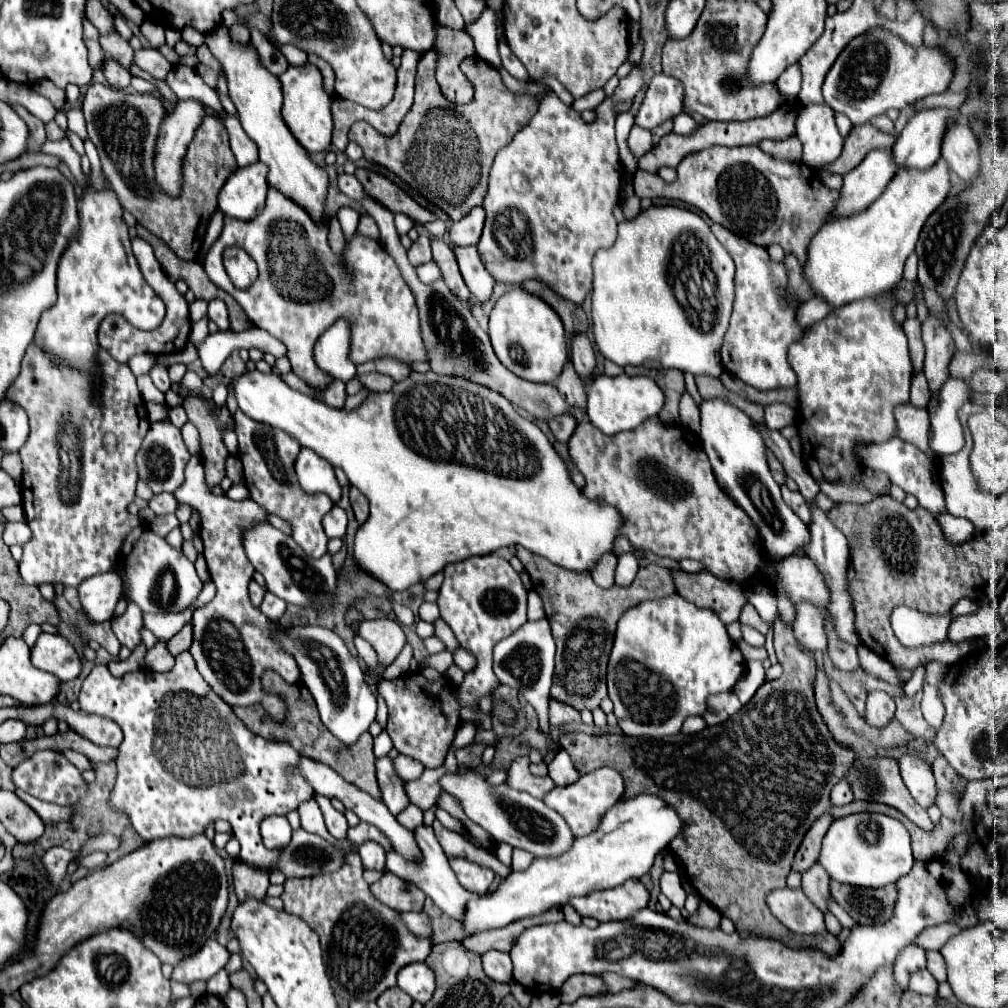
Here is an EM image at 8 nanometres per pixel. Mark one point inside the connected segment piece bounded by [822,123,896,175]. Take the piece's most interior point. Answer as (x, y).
(863, 138)

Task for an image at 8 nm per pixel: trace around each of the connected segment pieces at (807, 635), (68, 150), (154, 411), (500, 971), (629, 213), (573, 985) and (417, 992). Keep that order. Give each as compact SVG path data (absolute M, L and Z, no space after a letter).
M798 607L796 621L794 621L794 637L806 651L826 649L824 627L820 623L820 615L816 615L816 607Z
M46 139L46 141L42 143L40 151L42 151L42 153L50 153L50 155L58 155L58 157L68 165L68 169L72 171L72 175L74 175L76 183L78 183L80 187L86 187L88 179L86 179L86 175L84 175L84 171L82 171L80 155L72 149L72 145L70 145L70 141L68 141L68 139L62 139L62 141L56 141L56 143Z
M148 401L146 407L148 407L148 413L150 413L150 421L162 421L162 419L166 419L166 411L168 411L166 403Z
M486 951L482 955L482 967L484 967L486 975L494 981L500 981L500 983L512 981L512 961L510 961L508 953Z
M633 195L632 197L626 199L622 206L624 216L627 219L633 219L634 217L636 217L636 215L638 215L641 210L640 203L641 200L636 195Z
M584 973L568 977L566 983L558 991L558 995L564 1003L574 1003L578 997L598 995L598 993L606 993L602 979L598 979L596 975L584 975Z
M410 963L398 971L398 987L414 1001L426 1003L434 993L434 971L426 963Z

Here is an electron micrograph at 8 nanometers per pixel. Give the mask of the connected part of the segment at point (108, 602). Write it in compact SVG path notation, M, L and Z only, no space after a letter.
M116 571L88 577L84 583L80 583L78 595L88 619L96 623L108 621L112 619L116 603L122 597L122 579Z

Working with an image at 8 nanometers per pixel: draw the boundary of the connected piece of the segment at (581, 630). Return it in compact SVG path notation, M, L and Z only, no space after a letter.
M516 545L516 555L528 571L534 591L544 601L546 619L552 627L552 635L558 647L550 697L578 711L594 711L596 707L600 707L602 699L608 697L606 665L612 649L616 621L628 607L634 607L644 599L658 599L676 593L670 571L660 565L646 565L640 567L632 585L620 587L614 583L610 589L602 589L592 581L592 575L588 571L570 571L558 567L520 545Z

